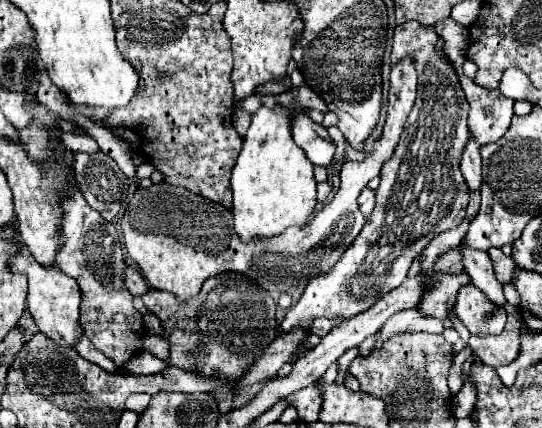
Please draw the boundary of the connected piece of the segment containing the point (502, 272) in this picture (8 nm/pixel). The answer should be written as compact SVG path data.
M489 249L489 257L493 261L493 271L495 271L495 277L499 283L511 283L513 281L513 259L507 257L501 249Z

